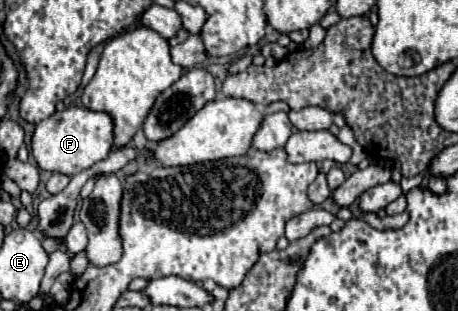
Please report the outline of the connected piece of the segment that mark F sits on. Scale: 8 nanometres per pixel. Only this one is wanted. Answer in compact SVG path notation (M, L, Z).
M66 107L60 113L40 121L32 137L32 155L40 169L64 175L76 175L82 169L106 159L114 145L114 121L110 113L90 111L86 107Z

